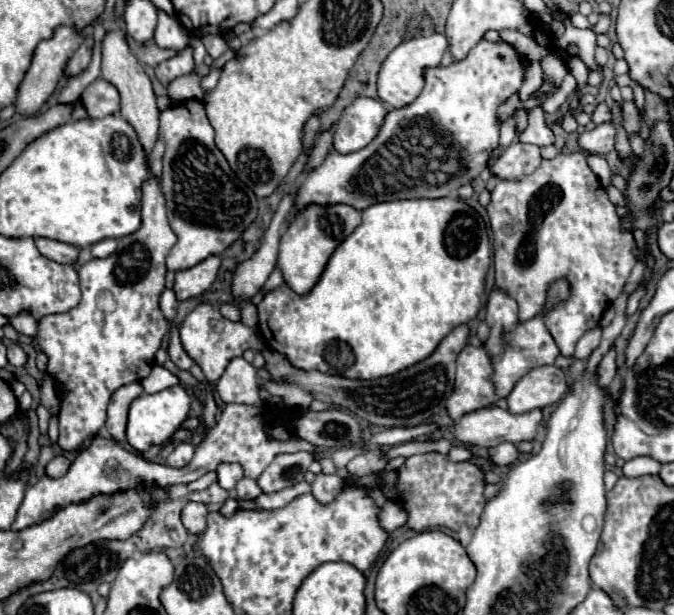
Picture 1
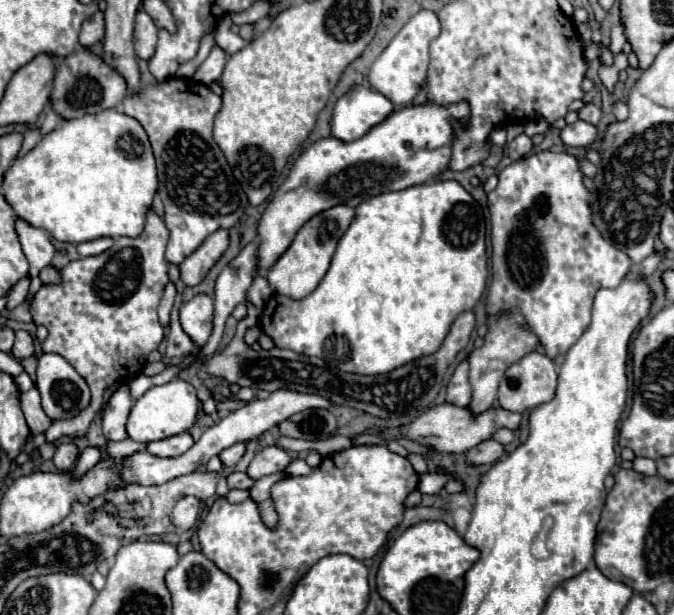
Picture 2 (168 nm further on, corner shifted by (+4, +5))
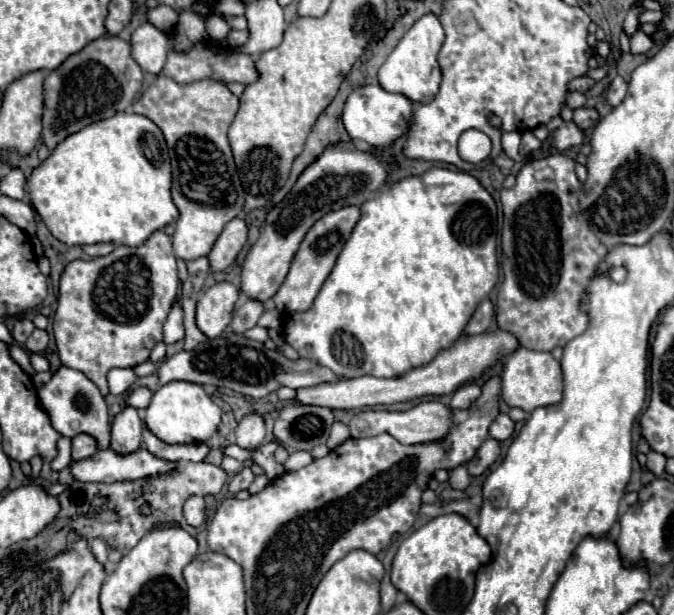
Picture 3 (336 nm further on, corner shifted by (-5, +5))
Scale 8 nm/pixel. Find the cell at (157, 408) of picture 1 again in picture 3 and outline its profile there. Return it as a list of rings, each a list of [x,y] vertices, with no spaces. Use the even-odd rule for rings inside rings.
[[[168,382],[160,386],[146,412],[144,412],[146,428],[168,444],[188,444],[188,442],[206,442],[218,428],[222,410],[216,406],[210,396],[204,392],[200,384],[194,382]]]

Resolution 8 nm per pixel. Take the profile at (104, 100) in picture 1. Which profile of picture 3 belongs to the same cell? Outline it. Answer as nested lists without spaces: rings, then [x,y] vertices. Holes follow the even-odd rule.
[[[102,36],[86,44],[80,52],[68,56],[44,80],[44,128],[42,138],[52,150],[68,134],[84,126],[110,118],[126,110],[142,88],[142,70],[130,54],[128,42],[118,36]]]

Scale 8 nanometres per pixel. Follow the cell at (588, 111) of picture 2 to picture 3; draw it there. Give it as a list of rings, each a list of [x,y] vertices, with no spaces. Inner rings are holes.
[[[580,108],[580,110],[574,110],[574,122],[576,122],[576,126],[580,126],[582,130],[592,128],[598,120],[600,120],[600,116],[598,116],[596,108]]]

